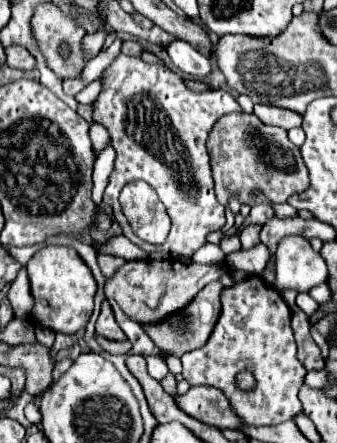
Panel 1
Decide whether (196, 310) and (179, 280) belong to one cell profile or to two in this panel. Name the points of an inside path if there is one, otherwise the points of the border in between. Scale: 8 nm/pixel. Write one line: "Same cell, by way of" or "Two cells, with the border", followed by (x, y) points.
Two cells, with the border (144, 326), (163, 323), (173, 315), (177, 315), (178, 312), (185, 311), (186, 306), (210, 282), (220, 281)

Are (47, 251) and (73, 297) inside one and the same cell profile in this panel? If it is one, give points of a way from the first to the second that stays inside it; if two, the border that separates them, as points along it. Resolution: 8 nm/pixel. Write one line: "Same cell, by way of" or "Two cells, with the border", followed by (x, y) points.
Same cell, by way of (55, 280)

